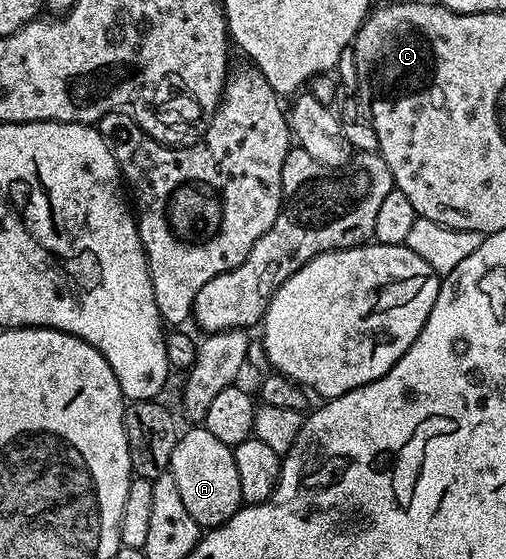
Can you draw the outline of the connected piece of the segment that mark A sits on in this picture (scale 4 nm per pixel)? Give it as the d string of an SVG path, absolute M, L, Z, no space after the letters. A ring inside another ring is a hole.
M202 425L188 426L188 431L178 436L173 449L169 474L177 481L177 493L181 493L181 502L189 509L189 517L197 521L200 528L220 527L233 513L244 506L241 497L241 480L237 474L237 465L233 462L235 452L225 441L217 441Z

